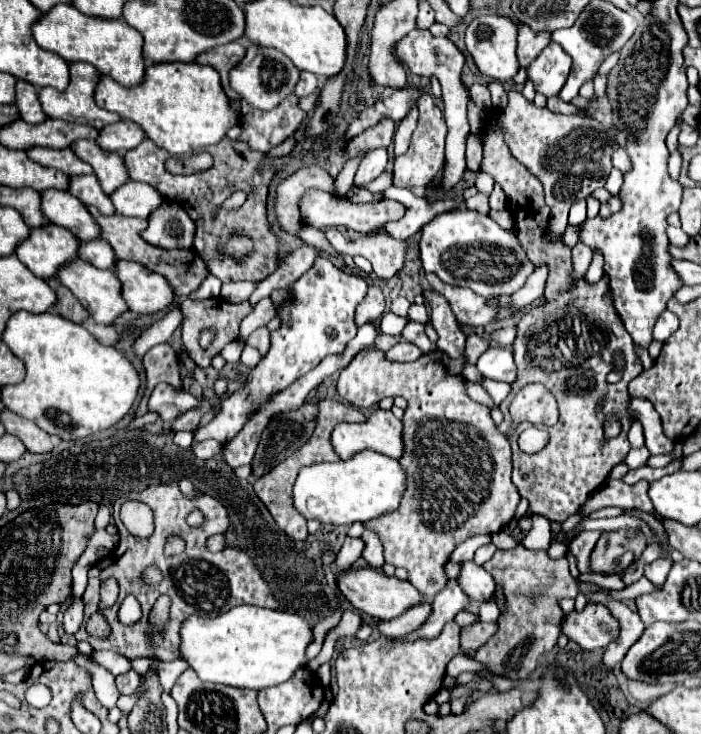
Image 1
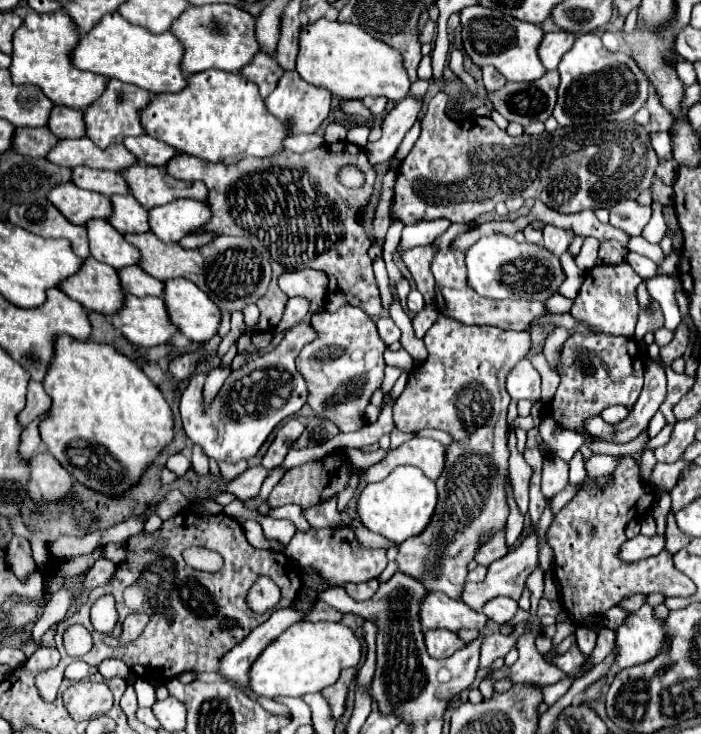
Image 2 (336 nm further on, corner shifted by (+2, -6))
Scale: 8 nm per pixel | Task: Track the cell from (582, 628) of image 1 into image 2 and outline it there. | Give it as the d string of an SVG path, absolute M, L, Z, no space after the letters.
M644 605L642 611L628 615L624 623L616 629L614 663L620 669L640 665L658 655L662 645L664 645L662 621L654 619L650 605Z

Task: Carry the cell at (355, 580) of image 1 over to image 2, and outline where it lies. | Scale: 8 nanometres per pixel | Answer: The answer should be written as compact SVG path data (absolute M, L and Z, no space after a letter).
M426 593L420 601L420 623L422 631L428 629L484 629L488 617L472 611L460 599L452 599L444 593Z

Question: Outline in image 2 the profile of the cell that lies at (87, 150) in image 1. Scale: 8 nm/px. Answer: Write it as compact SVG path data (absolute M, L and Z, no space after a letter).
M134 163L132 167L126 167L124 173L120 173L124 181L128 183L128 191L144 209L152 209L164 203L170 203L180 197L192 197L198 201L204 201L208 191L206 185L196 183L184 183L164 173L160 167Z

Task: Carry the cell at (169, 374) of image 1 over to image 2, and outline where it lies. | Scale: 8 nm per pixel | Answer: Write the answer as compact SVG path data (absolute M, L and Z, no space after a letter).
M174 453L174 455L170 455L170 457L168 457L166 467L168 467L170 471L174 471L176 475L184 475L184 473L186 473L186 469L190 467L190 459L188 459L188 457L184 457L182 453Z

